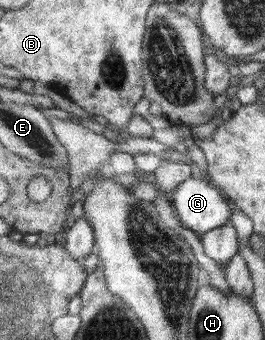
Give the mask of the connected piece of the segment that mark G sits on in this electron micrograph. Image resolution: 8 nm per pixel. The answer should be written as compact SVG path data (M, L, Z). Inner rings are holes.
M186 179L182 182L171 194L168 194L168 198L172 203L173 209L177 212L179 221L182 226L191 229L198 236L212 231L213 229L221 228L230 222L230 215L232 215L232 209L228 205L228 199L224 201L222 196L216 187L212 187L212 183L206 180Z

